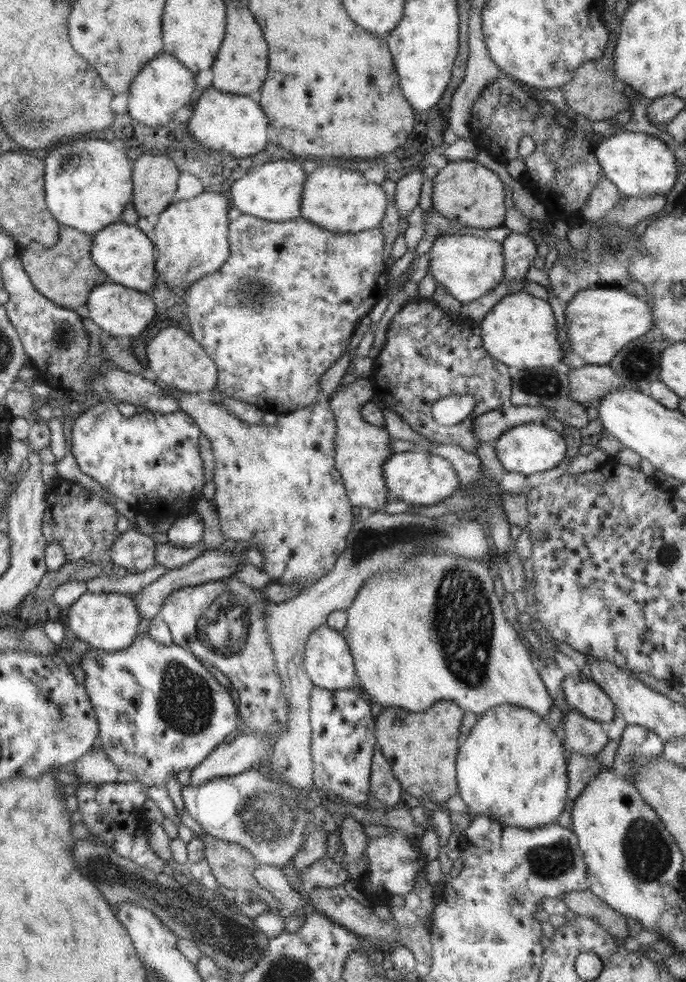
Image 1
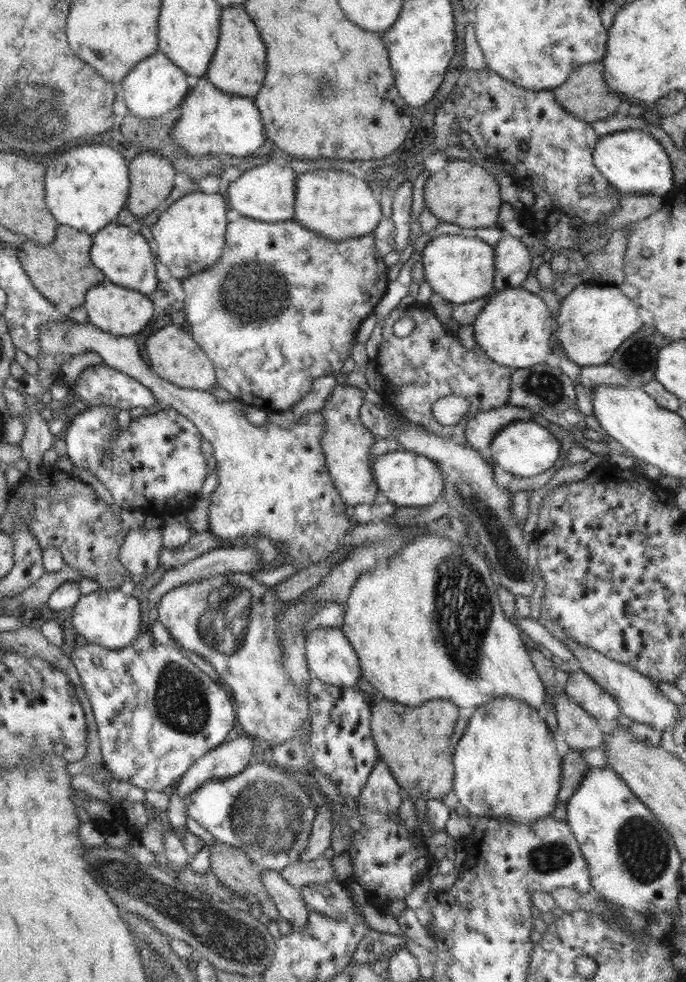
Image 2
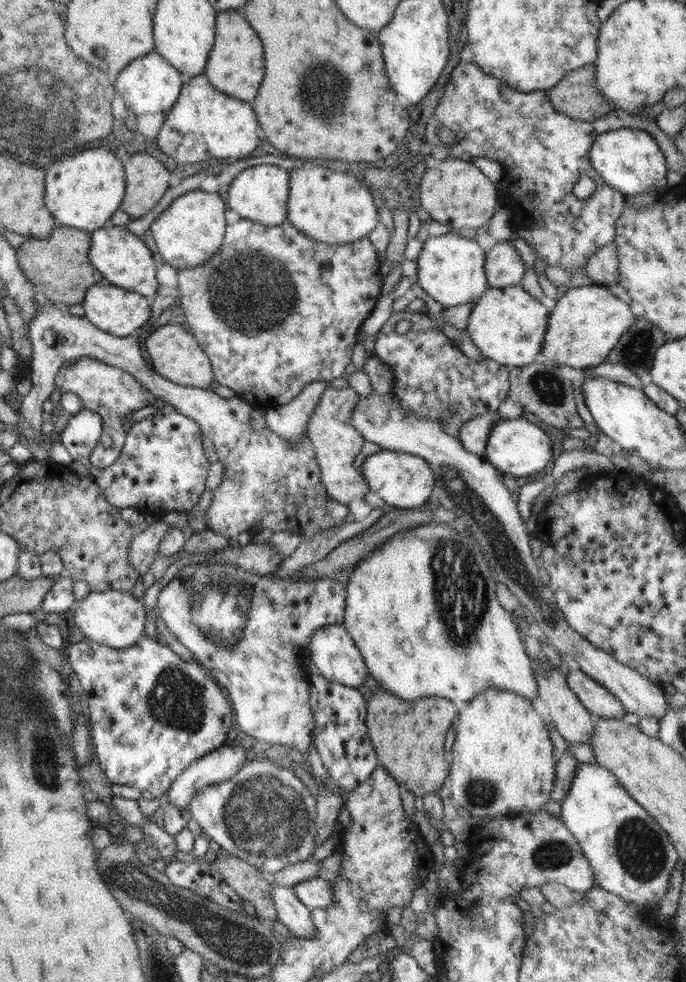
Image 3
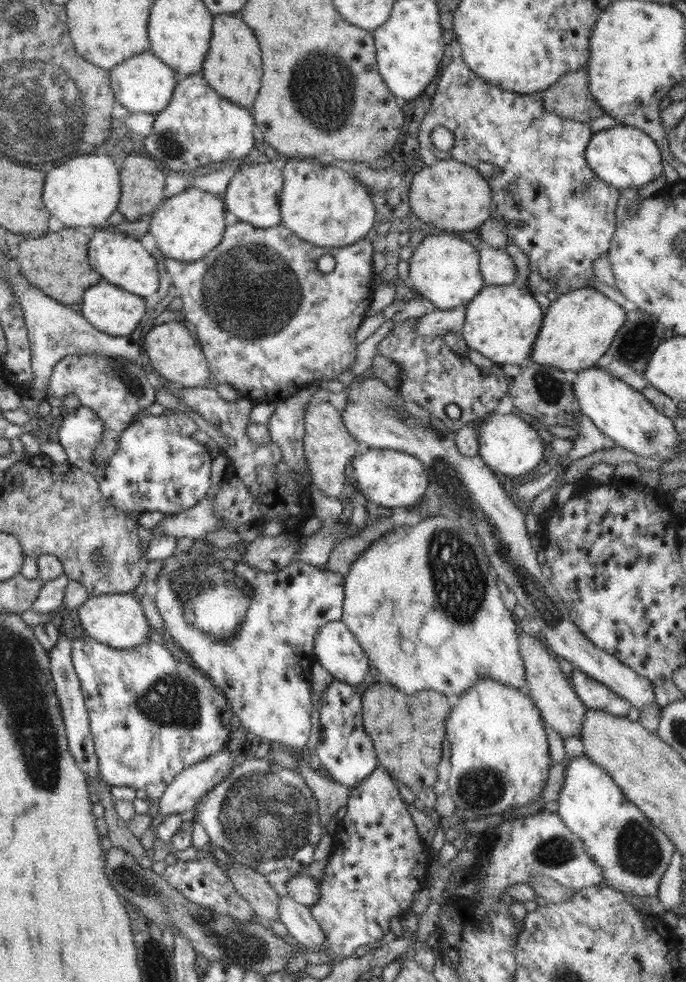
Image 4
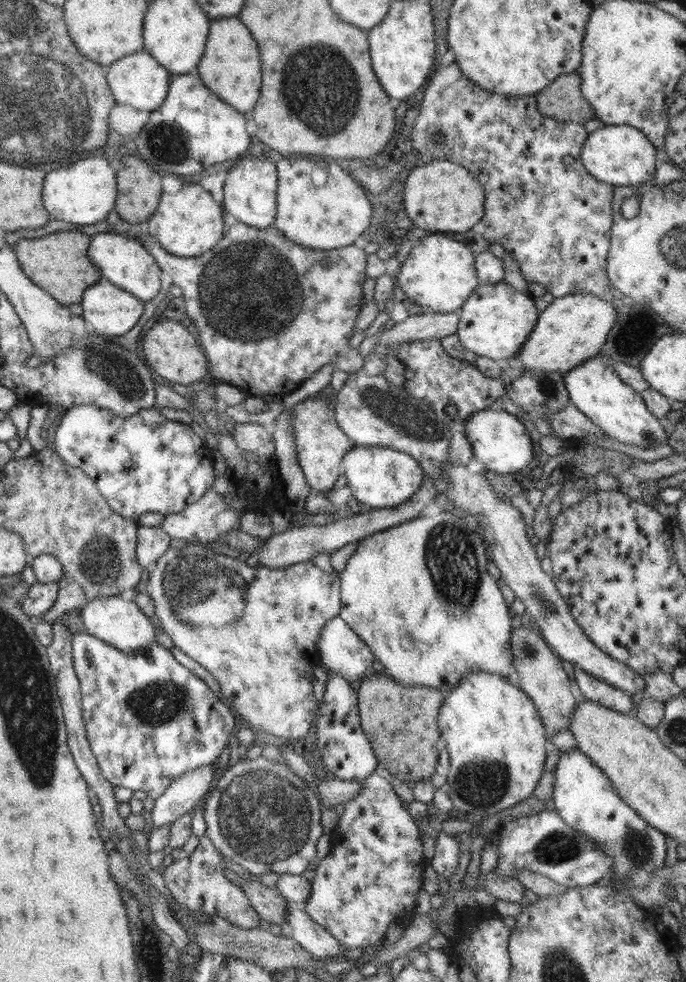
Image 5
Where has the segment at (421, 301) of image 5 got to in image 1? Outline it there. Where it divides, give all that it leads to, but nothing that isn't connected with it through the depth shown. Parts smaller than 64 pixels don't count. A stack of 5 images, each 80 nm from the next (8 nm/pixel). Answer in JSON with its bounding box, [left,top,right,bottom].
[428,235,505,303]

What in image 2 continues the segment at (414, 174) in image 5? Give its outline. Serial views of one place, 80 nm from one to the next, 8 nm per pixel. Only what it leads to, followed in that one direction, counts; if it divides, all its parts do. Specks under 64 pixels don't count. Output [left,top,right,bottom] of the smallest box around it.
[424,159,503,228]

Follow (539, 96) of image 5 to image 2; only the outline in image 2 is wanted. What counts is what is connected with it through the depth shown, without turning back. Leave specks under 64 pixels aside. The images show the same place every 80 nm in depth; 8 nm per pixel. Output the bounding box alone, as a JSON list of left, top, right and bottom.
[552,61,624,123]

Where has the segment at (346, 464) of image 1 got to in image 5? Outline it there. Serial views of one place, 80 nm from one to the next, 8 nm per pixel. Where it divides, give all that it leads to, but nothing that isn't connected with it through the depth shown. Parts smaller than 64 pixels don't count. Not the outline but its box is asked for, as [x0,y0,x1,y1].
[291,397,354,492]

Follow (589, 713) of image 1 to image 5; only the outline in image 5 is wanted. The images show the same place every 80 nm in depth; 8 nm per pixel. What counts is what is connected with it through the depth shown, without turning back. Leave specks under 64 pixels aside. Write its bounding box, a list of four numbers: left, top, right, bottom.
[574,667,635,715]

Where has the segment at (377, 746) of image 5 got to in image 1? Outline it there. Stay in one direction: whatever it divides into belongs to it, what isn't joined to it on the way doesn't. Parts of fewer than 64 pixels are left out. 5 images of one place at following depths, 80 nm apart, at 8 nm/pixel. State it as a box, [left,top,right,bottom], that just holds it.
[375,701,465,805]

